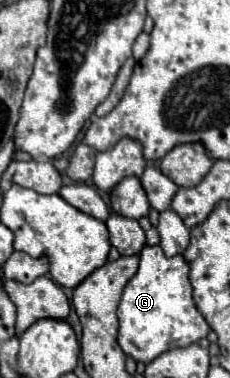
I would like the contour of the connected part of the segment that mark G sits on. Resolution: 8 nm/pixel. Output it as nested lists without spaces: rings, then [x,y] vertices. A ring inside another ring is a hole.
[[[145,246],[139,254],[139,270],[127,282],[119,302],[119,346],[137,362],[151,362],[159,354],[205,338],[209,324],[197,310],[191,296],[189,264],[181,254],[167,258],[161,246]]]

